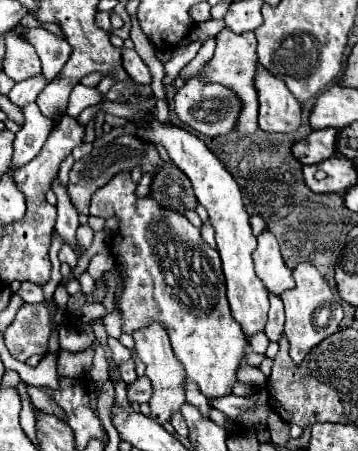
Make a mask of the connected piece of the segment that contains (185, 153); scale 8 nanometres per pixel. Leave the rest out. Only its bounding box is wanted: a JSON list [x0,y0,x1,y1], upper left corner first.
[133,112,269,338]

